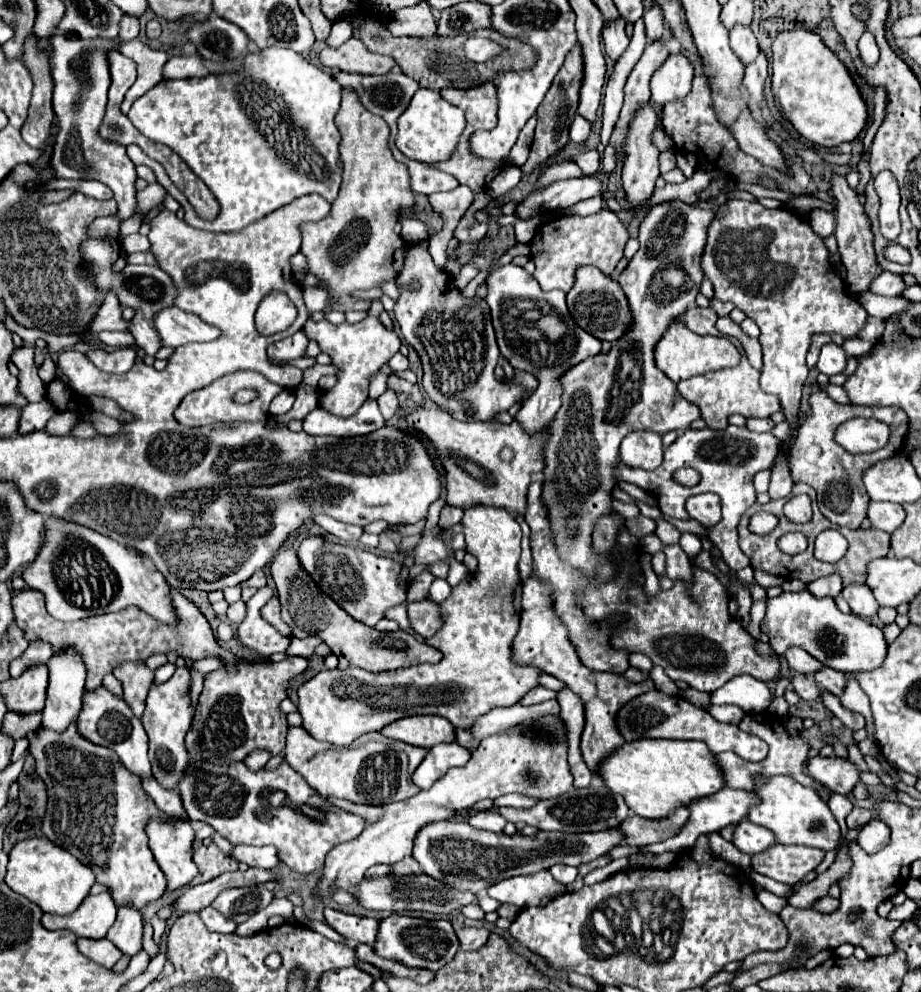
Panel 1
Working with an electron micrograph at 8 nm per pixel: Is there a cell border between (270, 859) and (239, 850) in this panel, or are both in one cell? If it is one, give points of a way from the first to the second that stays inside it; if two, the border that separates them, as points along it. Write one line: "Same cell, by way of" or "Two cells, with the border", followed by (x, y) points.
Same cell, by way of (254, 851)

